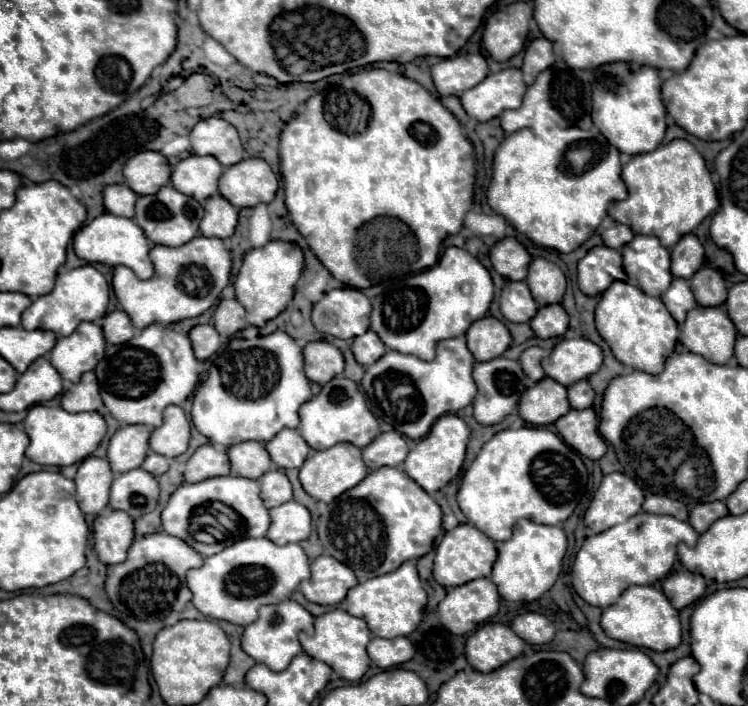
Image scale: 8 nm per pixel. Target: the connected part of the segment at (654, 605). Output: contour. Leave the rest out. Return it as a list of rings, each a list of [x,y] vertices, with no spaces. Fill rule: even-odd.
[[[629,586],[613,606],[603,610],[601,628],[615,640],[657,652],[677,648],[681,642],[679,612],[665,600],[665,594],[653,586]]]

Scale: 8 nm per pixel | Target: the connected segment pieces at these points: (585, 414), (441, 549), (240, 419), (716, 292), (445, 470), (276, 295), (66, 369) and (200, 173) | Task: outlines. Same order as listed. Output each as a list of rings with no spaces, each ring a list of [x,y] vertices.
[[[593,408],[569,410],[555,422],[563,440],[589,460],[599,460],[607,452],[603,436],[597,432],[597,414]]]
[[[459,524],[453,530],[445,532],[443,540],[437,546],[435,554],[435,564],[433,564],[433,578],[441,586],[461,586],[477,578],[489,578],[493,562],[497,558],[497,548],[495,542],[489,540],[481,530],[477,530],[471,524]]]
[[[273,332],[251,340],[235,338],[213,360],[207,380],[199,384],[191,420],[211,442],[233,446],[245,440],[265,442],[283,428],[297,428],[297,410],[311,400],[309,380],[301,368],[301,348],[285,332]]]
[[[703,266],[695,272],[695,276],[689,280],[689,286],[693,288],[695,300],[699,306],[721,306],[727,296],[727,286],[719,270]]]
[[[447,413],[431,426],[429,434],[423,440],[419,440],[415,444],[415,448],[409,452],[409,456],[403,462],[403,470],[425,492],[435,492],[435,490],[447,486],[447,482],[459,474],[459,470],[463,466],[463,460],[465,460],[467,440],[469,440],[467,424],[459,416],[455,416],[454,413]]]
[[[273,240],[265,244],[263,248],[249,250],[243,258],[243,266],[239,268],[239,274],[235,278],[235,296],[239,304],[247,312],[247,320],[253,326],[265,326],[271,318],[281,314],[289,300],[293,298],[295,284],[301,276],[303,270],[303,254],[295,244],[283,242],[283,240]]]
[[[81,322],[71,336],[59,338],[49,360],[69,382],[77,382],[83,372],[97,366],[105,354],[105,338],[101,326],[95,322]]]
[[[191,154],[173,168],[171,184],[179,192],[193,196],[197,202],[203,202],[213,196],[213,192],[217,192],[221,174],[223,166],[213,156]]]

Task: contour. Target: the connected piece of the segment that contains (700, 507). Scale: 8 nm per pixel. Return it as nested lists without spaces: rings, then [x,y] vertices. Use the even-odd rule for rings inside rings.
[[[711,502],[711,504],[697,504],[691,512],[689,512],[689,524],[693,526],[695,532],[705,532],[705,528],[709,528],[709,524],[713,524],[713,520],[719,520],[721,516],[727,516],[729,510],[725,508],[723,502]]]

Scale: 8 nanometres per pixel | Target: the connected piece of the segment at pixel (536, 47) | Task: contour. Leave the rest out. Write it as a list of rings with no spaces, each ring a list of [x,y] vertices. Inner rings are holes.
[[[537,38],[533,40],[527,50],[525,50],[525,58],[523,58],[523,80],[525,84],[533,84],[533,80],[537,78],[539,72],[543,72],[545,68],[549,68],[555,62],[555,54],[551,50],[551,42],[547,38]]]

